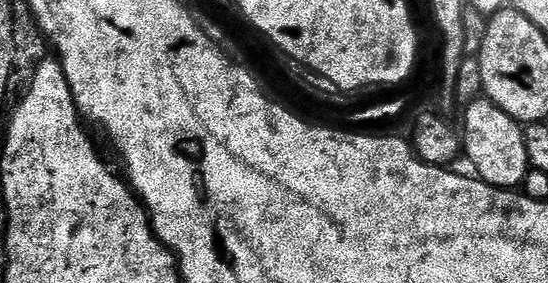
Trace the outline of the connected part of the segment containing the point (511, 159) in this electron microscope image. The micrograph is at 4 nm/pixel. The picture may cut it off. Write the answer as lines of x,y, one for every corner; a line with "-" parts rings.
479,99
469,102
465,106
466,114
462,117
460,124
460,136
464,146
464,157
470,160
470,165
478,180
487,181
490,185
495,185
501,189
517,190
526,177
526,172
531,169
528,159
528,150
524,147
523,126
517,121
513,121
508,114
496,103
488,99

